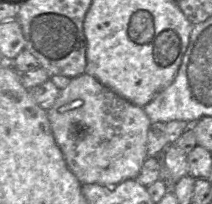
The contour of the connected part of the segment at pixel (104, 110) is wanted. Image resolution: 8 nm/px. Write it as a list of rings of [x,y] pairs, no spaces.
[[[86,72],[72,78],[60,91],[47,115],[65,162],[81,184],[117,185],[128,179],[136,179],[148,158],[147,138],[151,121],[143,107],[127,101]]]

